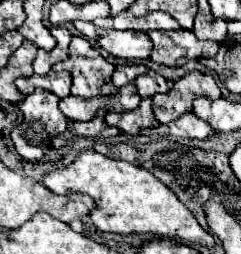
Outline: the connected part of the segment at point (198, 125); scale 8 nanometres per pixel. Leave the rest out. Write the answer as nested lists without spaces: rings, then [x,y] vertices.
[[[192,112],[188,116],[182,116],[182,120],[176,120],[176,124],[168,124],[168,128],[172,136],[190,138],[190,140],[206,140],[212,134],[208,124],[204,124],[204,120],[200,120]]]

